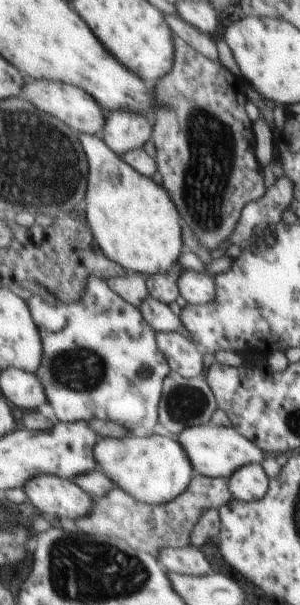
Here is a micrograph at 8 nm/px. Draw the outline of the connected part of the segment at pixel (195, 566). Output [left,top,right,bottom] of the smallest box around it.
[158,546,212,576]

